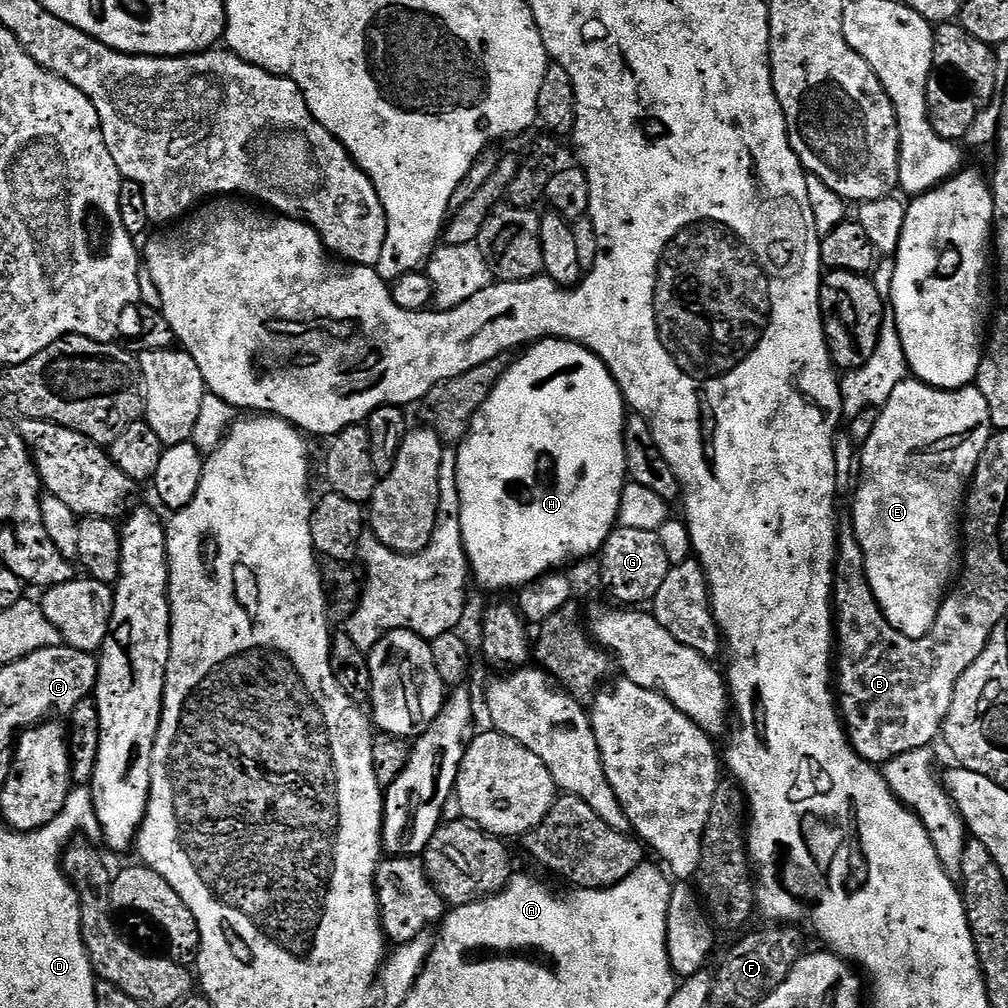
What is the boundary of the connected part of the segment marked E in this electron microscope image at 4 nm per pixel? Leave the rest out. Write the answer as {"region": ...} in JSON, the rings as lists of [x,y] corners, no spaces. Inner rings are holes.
{"region":[[[915,378],[903,380],[879,413],[870,438],[862,442],[860,485],[856,488],[850,523],[862,546],[868,585],[884,617],[894,630],[917,640],[934,626],[938,610],[961,567],[962,509],[978,462],[994,435],[992,415],[986,398],[975,386],[945,390],[931,388]]]}

